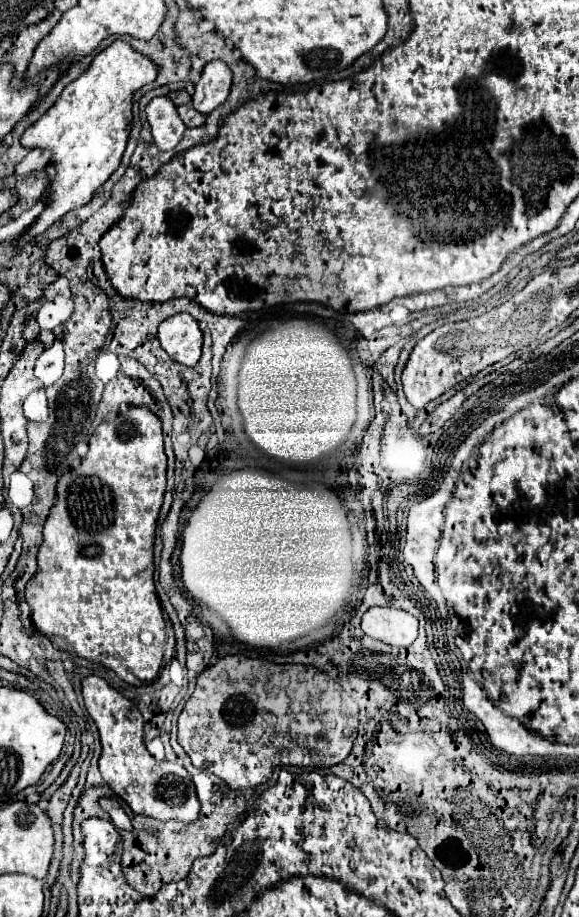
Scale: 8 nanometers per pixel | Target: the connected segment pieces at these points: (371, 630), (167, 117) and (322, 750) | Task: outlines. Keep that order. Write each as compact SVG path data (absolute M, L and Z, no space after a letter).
M371 607L363 619L361 629L387 645L407 647L417 637L417 619L407 619L407 611L395 607Z
M155 97L147 103L147 121L151 135L161 151L171 151L183 137L185 125L177 115L177 107L167 97Z
M227 655L223 659L219 659L215 665L209 665L201 675L197 675L197 685L195 691L191 693L191 697L187 699L181 715L179 715L179 745L185 749L185 753L191 757L191 763L201 769L201 771L209 771L213 775L217 775L219 779L223 779L231 789L245 789L245 787L257 787L261 783L265 783L271 775L275 767L317 767L317 769L325 769L325 767L333 767L337 763L341 763L351 747L353 741L357 737L357 703L341 689L341 685L337 681L333 681L329 675L325 675L323 671L319 671L317 667L309 667L309 665L277 665L265 659L251 659L245 655Z

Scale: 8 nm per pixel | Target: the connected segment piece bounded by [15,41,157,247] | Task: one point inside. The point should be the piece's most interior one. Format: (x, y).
(85, 131)

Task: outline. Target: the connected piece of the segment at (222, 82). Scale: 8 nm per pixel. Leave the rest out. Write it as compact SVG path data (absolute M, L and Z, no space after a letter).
M211 61L201 73L201 79L195 83L195 93L191 97L191 105L199 109L199 113L209 115L215 107L219 107L231 87L231 69L223 61Z

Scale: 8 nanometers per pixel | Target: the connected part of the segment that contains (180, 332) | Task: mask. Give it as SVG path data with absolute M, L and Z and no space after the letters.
M179 313L165 319L157 329L161 349L177 363L193 367L201 357L203 333L189 313Z

